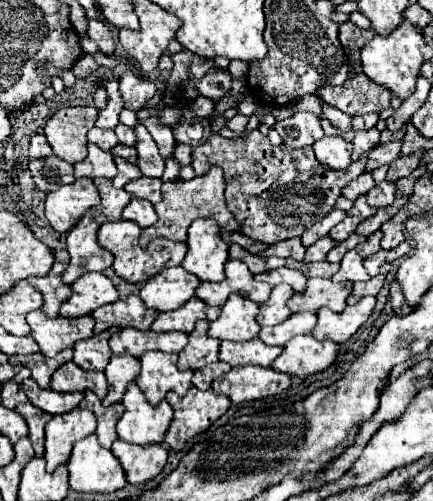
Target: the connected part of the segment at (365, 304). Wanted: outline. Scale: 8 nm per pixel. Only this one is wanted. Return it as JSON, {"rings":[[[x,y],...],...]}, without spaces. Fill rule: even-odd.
{"rings":[[[363,297],[353,307],[345,307],[343,313],[333,313],[331,309],[317,311],[317,325],[313,329],[313,337],[319,341],[345,343],[371,315],[375,307],[375,297]]]}

